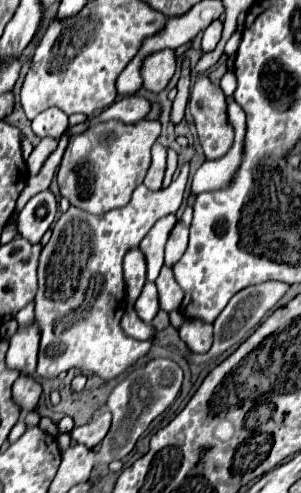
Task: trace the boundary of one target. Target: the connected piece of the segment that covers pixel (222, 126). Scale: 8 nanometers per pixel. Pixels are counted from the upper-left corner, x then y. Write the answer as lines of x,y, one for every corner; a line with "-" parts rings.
201,76
191,90
189,110
195,120
199,144
207,160
221,158
233,146
233,126
227,116
225,94
219,86
213,86
207,76

